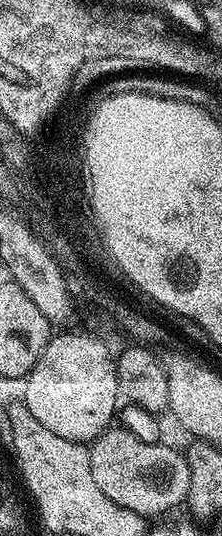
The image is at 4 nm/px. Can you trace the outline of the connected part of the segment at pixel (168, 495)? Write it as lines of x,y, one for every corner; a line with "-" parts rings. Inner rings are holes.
109,427
107,432
91,441
88,454
90,474
94,474
98,490
102,490
117,509
125,508
128,514
145,518
160,516
179,504
183,505
190,490
188,461
183,451
175,452
166,444
142,442
122,427

